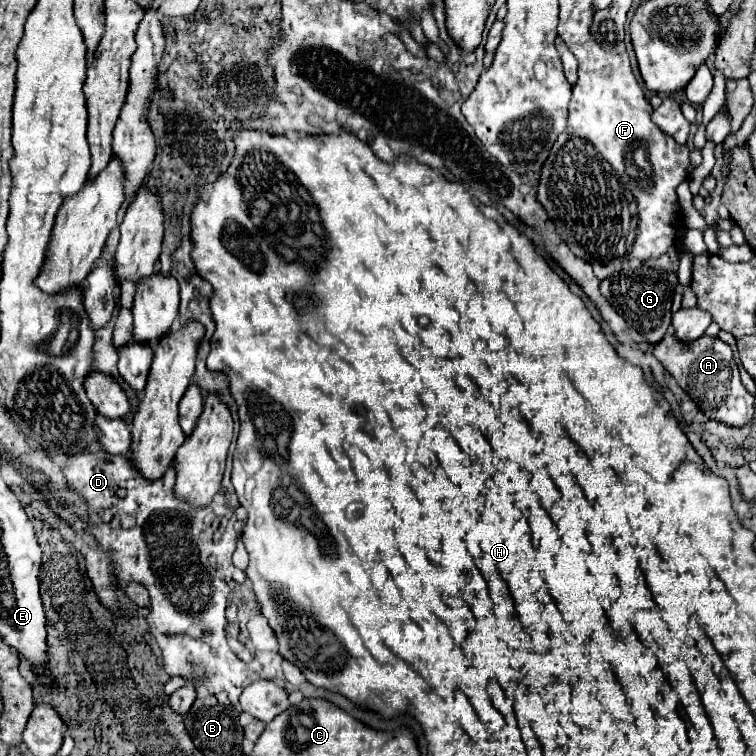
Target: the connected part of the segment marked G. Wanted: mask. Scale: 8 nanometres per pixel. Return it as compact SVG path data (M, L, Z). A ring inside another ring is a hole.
M642 264L632 272L614 272L600 282L602 296L610 300L616 312L624 316L624 320L628 320L628 324L632 324L632 328L636 328L652 344L660 342L670 326L670 318L672 318L670 306L672 306L672 296L676 286L678 286L676 272L668 272L648 264Z

